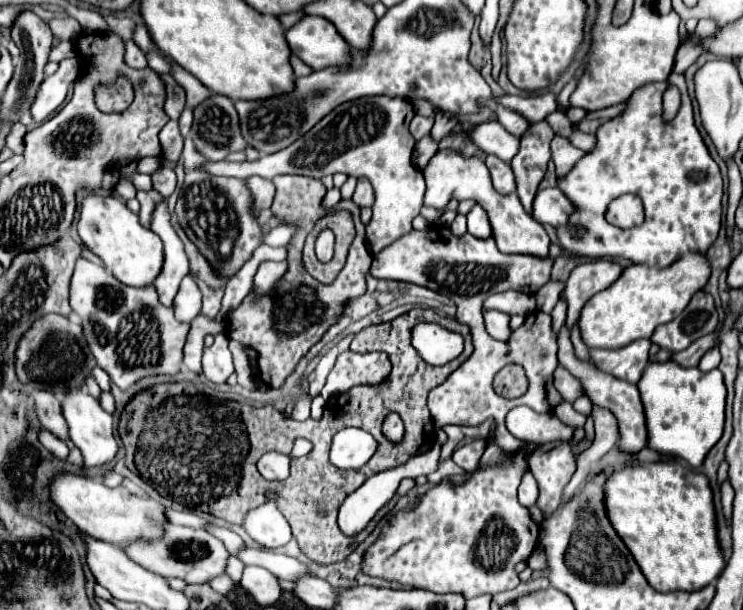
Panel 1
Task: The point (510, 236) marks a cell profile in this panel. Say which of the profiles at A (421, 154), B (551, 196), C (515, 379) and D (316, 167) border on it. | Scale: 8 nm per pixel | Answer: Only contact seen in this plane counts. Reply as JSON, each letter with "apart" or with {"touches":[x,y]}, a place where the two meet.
{"A":{"touches":[430,159]},"B":{"touches":[537,220]},"C":"apart","D":{"touches":[424,187]}}

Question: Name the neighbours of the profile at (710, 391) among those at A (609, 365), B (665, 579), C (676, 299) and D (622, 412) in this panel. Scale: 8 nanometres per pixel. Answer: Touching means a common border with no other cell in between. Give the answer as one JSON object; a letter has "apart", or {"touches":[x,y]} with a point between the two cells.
{"A":{"touches":[642,373]},"B":{"touches":[684,462]},"C":"apart","D":{"touches":[644,414]}}

